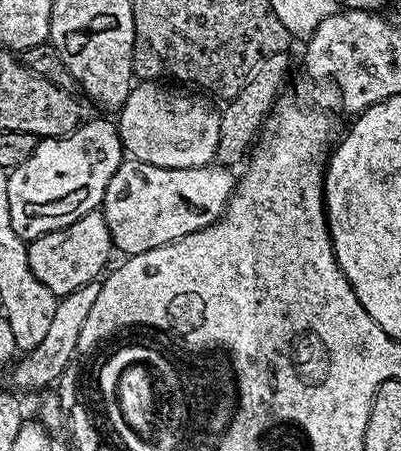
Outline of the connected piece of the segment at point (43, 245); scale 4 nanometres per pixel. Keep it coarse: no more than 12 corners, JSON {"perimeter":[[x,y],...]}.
{"perimeter":[[100,211],[27,242],[57,299],[97,280],[114,253]]}

